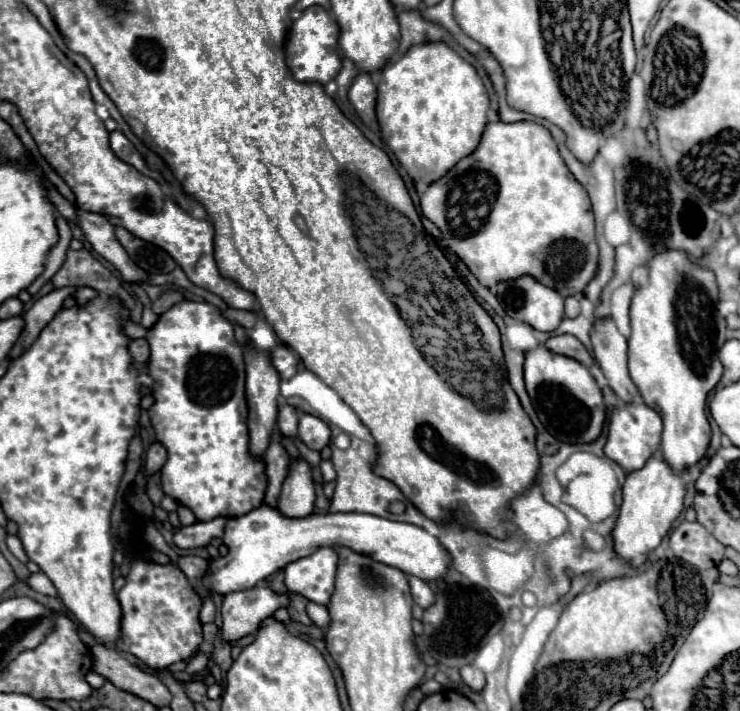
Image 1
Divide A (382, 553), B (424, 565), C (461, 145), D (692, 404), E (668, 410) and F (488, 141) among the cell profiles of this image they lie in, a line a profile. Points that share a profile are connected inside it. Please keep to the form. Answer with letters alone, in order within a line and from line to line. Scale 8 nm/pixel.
A B
C
D E
F

